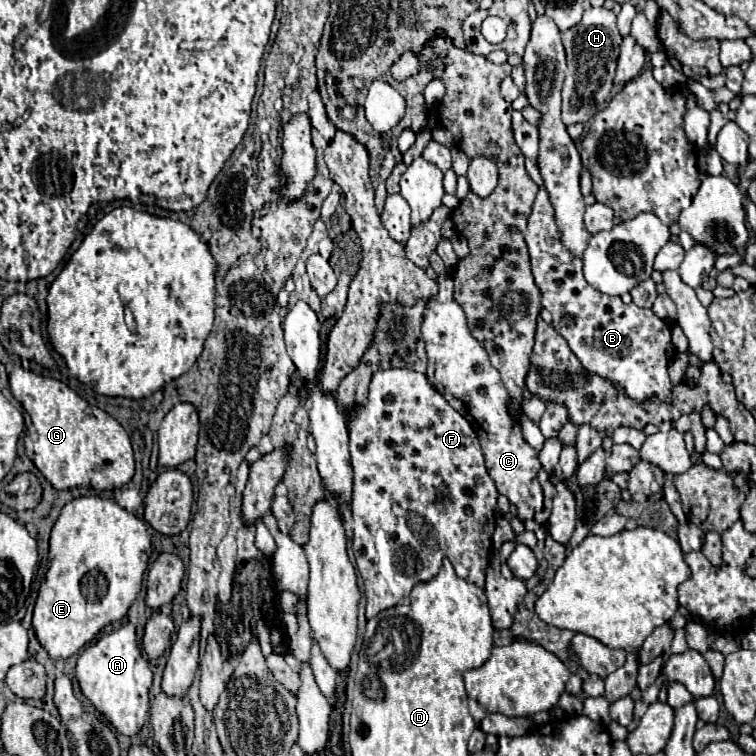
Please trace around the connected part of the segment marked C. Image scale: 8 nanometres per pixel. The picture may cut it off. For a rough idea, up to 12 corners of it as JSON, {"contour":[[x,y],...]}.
{"contour":[[450,276],[426,304],[428,382],[466,416],[518,518],[542,510],[538,452],[472,338]]}

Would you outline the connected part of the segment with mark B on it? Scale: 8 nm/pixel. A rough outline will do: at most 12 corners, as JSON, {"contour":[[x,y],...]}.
{"contour":[[536,164],[540,188],[524,240],[552,328],[588,372],[640,404],[668,402],[670,324],[600,294],[560,242]]}

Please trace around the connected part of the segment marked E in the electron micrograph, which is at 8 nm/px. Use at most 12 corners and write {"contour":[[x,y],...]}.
{"contour":[[116,500],[50,532],[32,620],[66,660],[126,616],[152,544]]}

